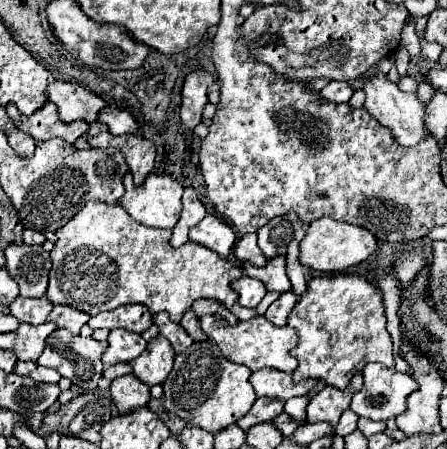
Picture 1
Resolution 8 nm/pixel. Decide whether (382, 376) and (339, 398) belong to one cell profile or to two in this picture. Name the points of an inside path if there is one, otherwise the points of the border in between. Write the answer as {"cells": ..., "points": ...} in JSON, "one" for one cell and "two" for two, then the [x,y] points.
{"cells":"two","points":[[350,408],[353,395],[355,395],[355,393],[358,393],[363,388],[364,377],[362,372]]}

